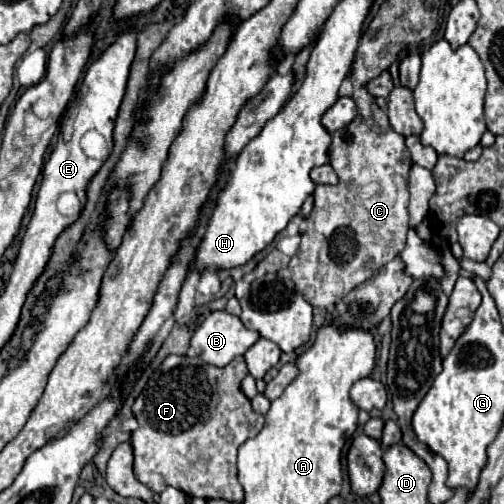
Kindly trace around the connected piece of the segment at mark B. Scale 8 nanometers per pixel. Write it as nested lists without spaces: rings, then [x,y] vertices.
[[[224,310],[212,312],[194,332],[187,356],[198,356],[206,364],[226,366],[258,342],[260,334],[248,330],[238,316]]]

